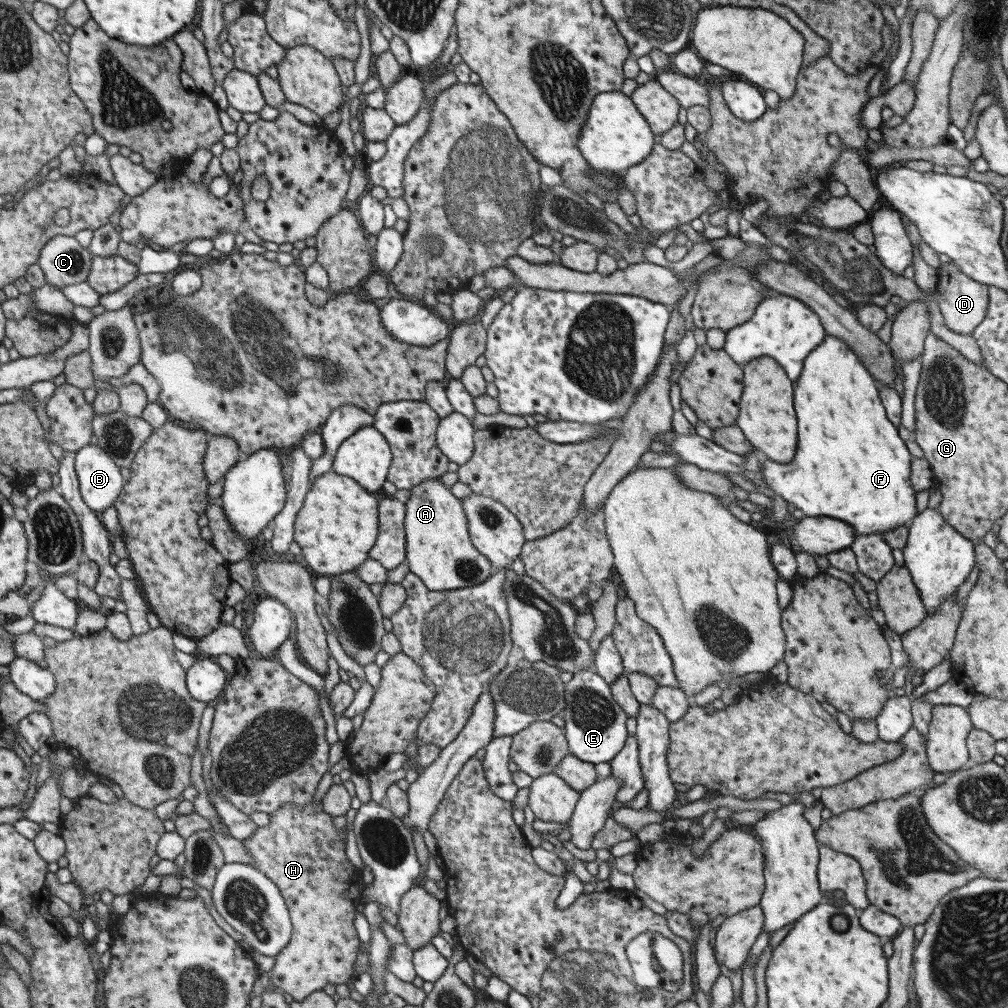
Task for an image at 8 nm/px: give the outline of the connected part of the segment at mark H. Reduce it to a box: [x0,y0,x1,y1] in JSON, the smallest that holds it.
[243,801,365,1001]

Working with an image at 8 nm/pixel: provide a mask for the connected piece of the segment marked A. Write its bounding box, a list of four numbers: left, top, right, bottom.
[405,477,496,592]

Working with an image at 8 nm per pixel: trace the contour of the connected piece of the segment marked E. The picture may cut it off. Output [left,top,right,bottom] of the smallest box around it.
[564,670,629,765]

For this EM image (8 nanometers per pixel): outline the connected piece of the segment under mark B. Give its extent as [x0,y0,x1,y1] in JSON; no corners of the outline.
[75,445,125,511]

